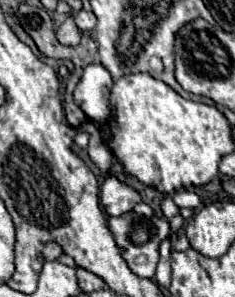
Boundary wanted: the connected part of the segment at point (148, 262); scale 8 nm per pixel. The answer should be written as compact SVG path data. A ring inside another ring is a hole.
M128 212L124 216L110 218L108 228L124 250L124 258L132 272L144 278L154 278L160 258L160 242L170 234L168 220L162 216L146 218L142 214Z

